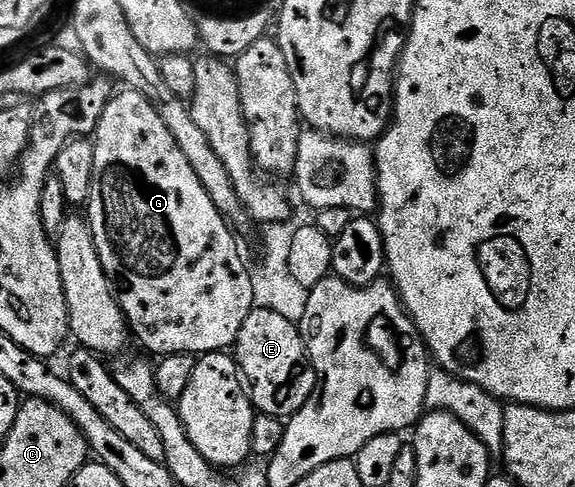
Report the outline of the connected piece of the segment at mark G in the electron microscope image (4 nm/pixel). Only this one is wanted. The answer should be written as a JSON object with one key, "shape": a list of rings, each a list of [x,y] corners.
{"shape":[[[121,89],[118,95],[116,92],[110,98],[107,109],[103,109],[103,117],[97,122],[93,148],[95,149],[95,161],[93,162],[91,193],[87,204],[87,218],[89,227],[93,231],[95,249],[103,261],[103,269],[107,273],[110,284],[115,288],[117,304],[121,306],[121,311],[125,314],[125,321],[129,325],[130,332],[150,351],[148,352],[150,356],[196,355],[200,357],[228,352],[236,344],[239,329],[243,329],[243,321],[247,321],[247,317],[255,309],[253,277],[250,268],[245,268],[245,259],[241,256],[240,249],[237,248],[237,239],[232,235],[234,232],[230,224],[225,216],[219,213],[219,209],[215,209],[215,201],[207,197],[207,189],[199,185],[199,177],[195,177],[195,169],[187,165],[187,157],[183,157],[183,149],[179,149],[179,145],[175,145],[175,137],[167,133],[167,125],[163,125],[163,117],[159,117],[159,113],[153,108],[153,103],[147,101],[147,97],[143,97],[137,91]]]}

